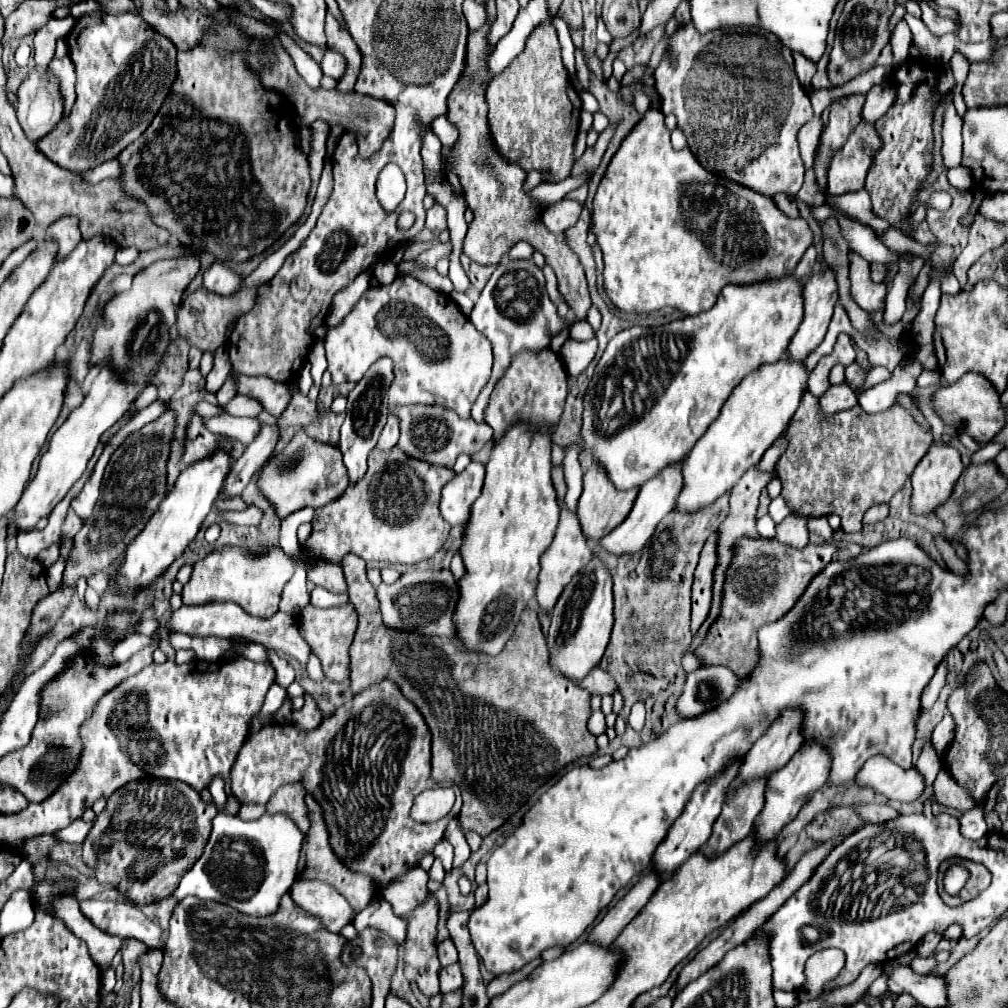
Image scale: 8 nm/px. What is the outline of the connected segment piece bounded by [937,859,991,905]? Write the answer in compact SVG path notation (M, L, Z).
M964 859L960 860L960 865L969 871L969 879L967 879L965 887L961 889L961 893L957 893L957 895L953 895L953 897L947 895L942 883L943 877L938 877L937 879L938 891L941 897L943 897L943 901L949 903L949 905L959 905L961 901L973 899L973 897L979 895L983 889L987 889L989 883L991 883L991 873L987 873L983 865L977 865L977 863L971 863L971 861Z

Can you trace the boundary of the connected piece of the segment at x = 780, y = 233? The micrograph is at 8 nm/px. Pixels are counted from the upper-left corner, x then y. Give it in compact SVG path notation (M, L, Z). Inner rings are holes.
M649 108L643 115L641 123L635 125L635 129L627 135L627 139L621 143L619 151L615 153L615 157L611 159L605 177L599 183L595 201L593 201L593 215L591 215L591 231L597 237L597 243L603 251L603 261L605 261L605 289L609 299L613 301L613 305L625 313L649 313L649 311L657 311L663 307L673 307L677 311L681 311L683 315L697 315L701 311L709 311L715 305L717 295L721 293L721 289L727 283L737 283L737 285L747 285L747 283L755 283L755 281L763 281L763 279L779 279L789 275L795 265L799 263L799 259L803 257L803 253L807 251L807 247L813 243L813 233L807 225L805 219L789 219L787 215L783 215L777 205L773 203L771 197L761 195L753 189L747 189L739 183L727 181L727 179L715 179L713 173L705 171L697 159L693 157L693 153L689 149L683 151L675 151L671 147L669 141L669 129L665 127L665 119L660 110Z

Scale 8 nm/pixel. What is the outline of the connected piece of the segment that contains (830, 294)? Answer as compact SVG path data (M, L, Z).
M833 269L817 271L805 281L805 317L795 337L789 343L787 355L791 359L805 359L825 337L833 317L835 303L839 301L837 277Z

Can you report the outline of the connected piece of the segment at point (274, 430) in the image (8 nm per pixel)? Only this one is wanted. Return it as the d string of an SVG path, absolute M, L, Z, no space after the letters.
M263 425L259 435L255 437L255 441L251 445L247 445L247 449L243 451L243 455L237 461L233 461L231 471L225 479L227 495L241 495L241 491L249 483L249 479L271 457L277 441L279 441L279 427Z

